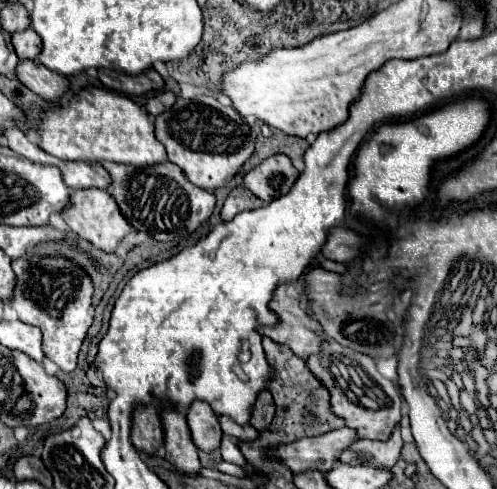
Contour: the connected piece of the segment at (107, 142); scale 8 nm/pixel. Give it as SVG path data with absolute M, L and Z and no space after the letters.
M88 87L68 101L68 107L56 107L42 115L40 147L64 161L112 161L134 167L150 167L168 161L164 145L156 139L154 119L144 107L132 99L106 91L100 87Z

